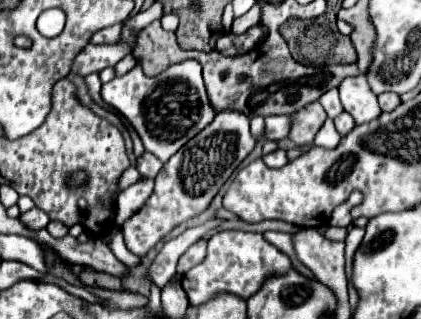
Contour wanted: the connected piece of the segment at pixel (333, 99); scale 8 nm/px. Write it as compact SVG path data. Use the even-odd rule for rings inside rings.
M338 88L328 90L326 94L322 94L322 98L318 102L324 106L324 110L326 110L326 114L330 118L336 118L336 116L340 116L344 112L342 102L340 102L340 96L338 96Z

